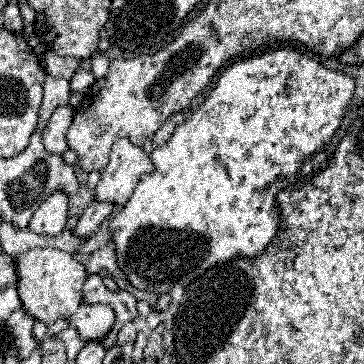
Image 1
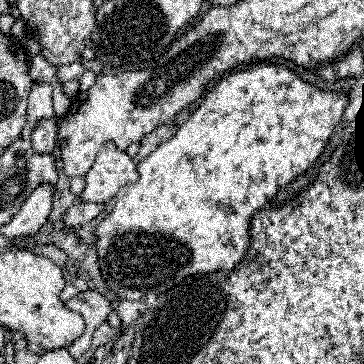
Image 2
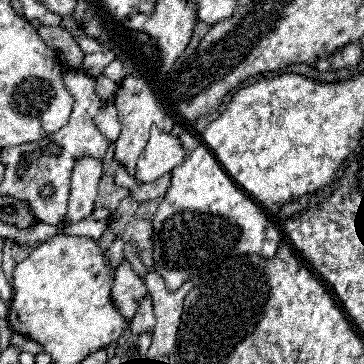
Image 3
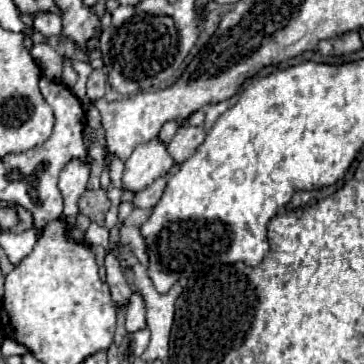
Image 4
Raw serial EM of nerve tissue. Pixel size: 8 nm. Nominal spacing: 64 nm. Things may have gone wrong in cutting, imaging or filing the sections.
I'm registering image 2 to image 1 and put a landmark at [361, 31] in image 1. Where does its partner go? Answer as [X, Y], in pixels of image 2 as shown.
[349, 56]

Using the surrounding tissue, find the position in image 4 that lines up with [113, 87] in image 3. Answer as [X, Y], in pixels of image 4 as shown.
[92, 107]

